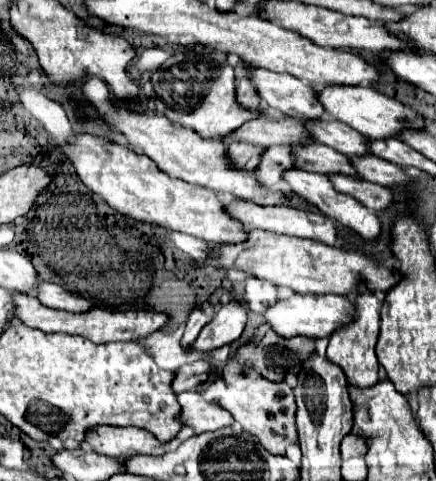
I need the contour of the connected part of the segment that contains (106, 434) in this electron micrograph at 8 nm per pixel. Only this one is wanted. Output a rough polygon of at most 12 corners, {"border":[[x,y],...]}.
{"border":[[99,427],[87,443],[101,455],[151,453],[163,445],[145,429]]}

